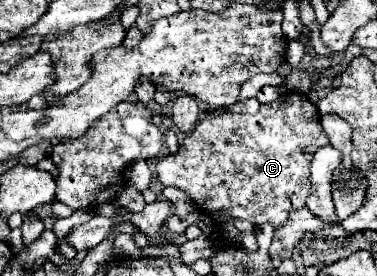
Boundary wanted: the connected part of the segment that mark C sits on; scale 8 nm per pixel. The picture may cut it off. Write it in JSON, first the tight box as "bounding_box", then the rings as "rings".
{"bounding_box":[156,92,328,246],"rings":[[[296,92],[282,96],[286,98],[278,98],[272,104],[262,104],[256,114],[224,112],[200,120],[196,128],[182,140],[178,154],[168,154],[156,164],[158,180],[164,186],[184,190],[196,202],[198,210],[212,216],[214,238],[222,242],[234,242],[234,246],[242,246],[242,232],[234,226],[234,220],[248,220],[254,226],[270,222],[274,228],[280,228],[288,222],[290,212],[306,206],[310,196],[310,162],[314,152],[328,144],[328,138],[322,132],[318,108],[306,96]]]}

